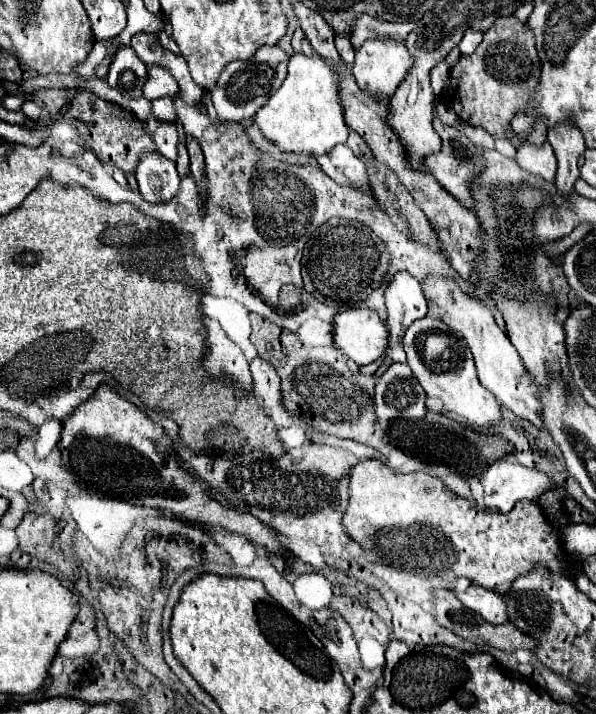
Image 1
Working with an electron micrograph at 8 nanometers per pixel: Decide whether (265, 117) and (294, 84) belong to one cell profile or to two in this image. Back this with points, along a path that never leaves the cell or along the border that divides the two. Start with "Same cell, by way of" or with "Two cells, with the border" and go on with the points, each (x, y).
Same cell, by way of (273, 117)

